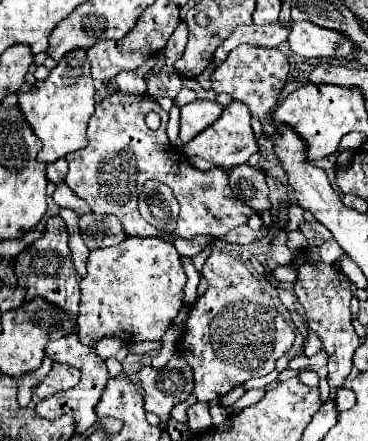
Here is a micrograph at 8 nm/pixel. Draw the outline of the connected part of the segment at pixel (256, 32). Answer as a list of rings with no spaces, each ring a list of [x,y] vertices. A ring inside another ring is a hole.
[[[279,22],[261,26],[261,28],[257,28],[255,24],[235,28],[231,32],[231,36],[217,48],[215,62],[223,62],[227,58],[227,54],[233,48],[237,48],[239,44],[251,44],[251,46],[259,46],[259,48],[277,48],[281,42],[285,42],[289,28],[291,26],[281,26]]]

